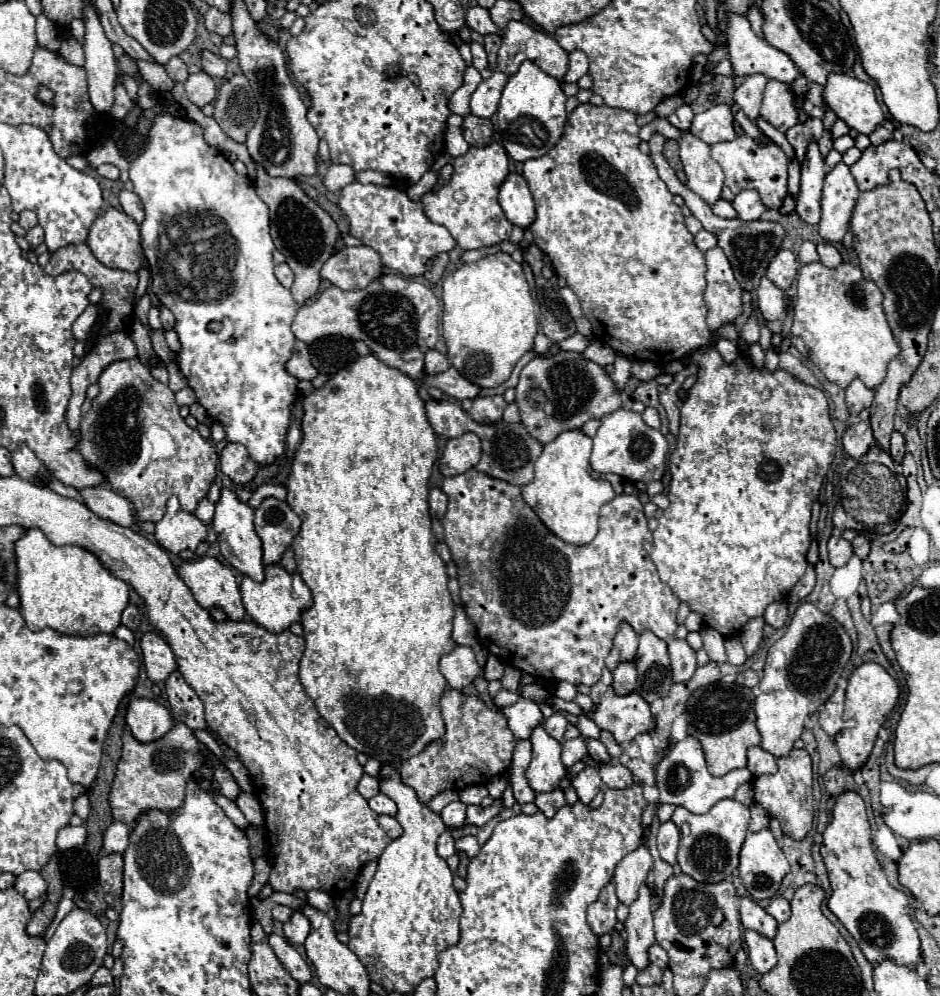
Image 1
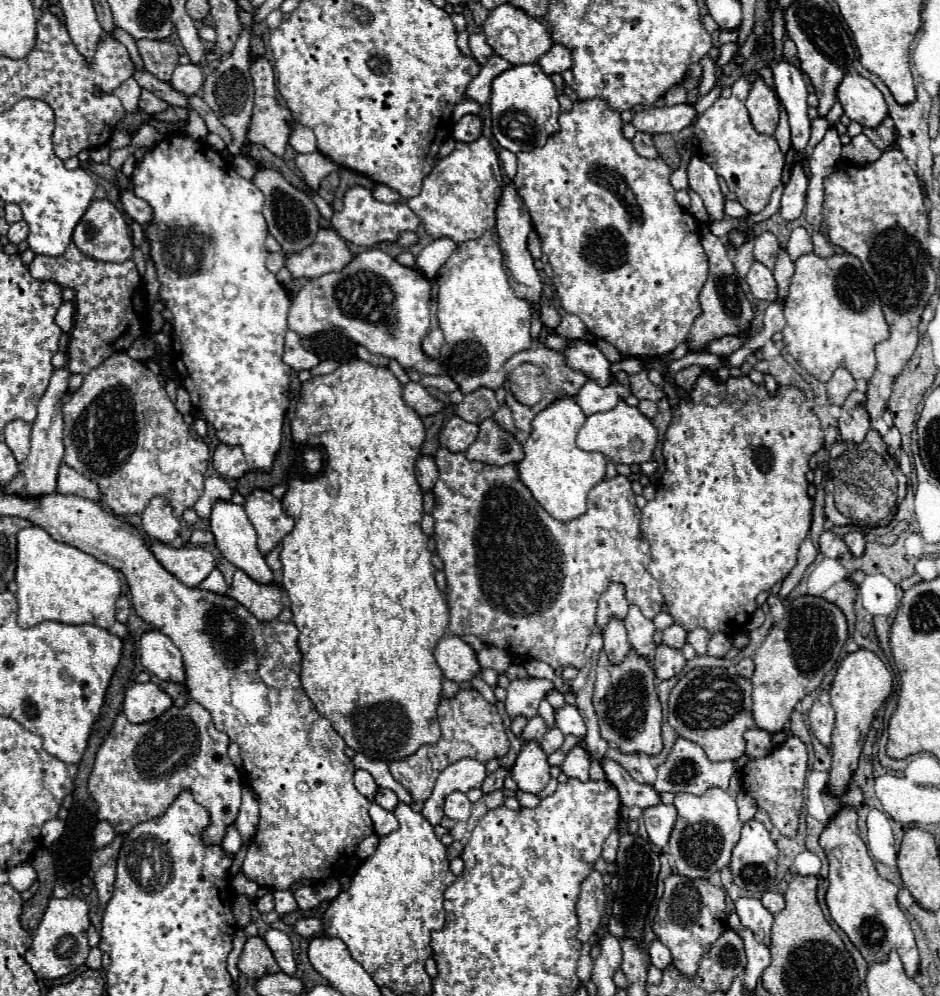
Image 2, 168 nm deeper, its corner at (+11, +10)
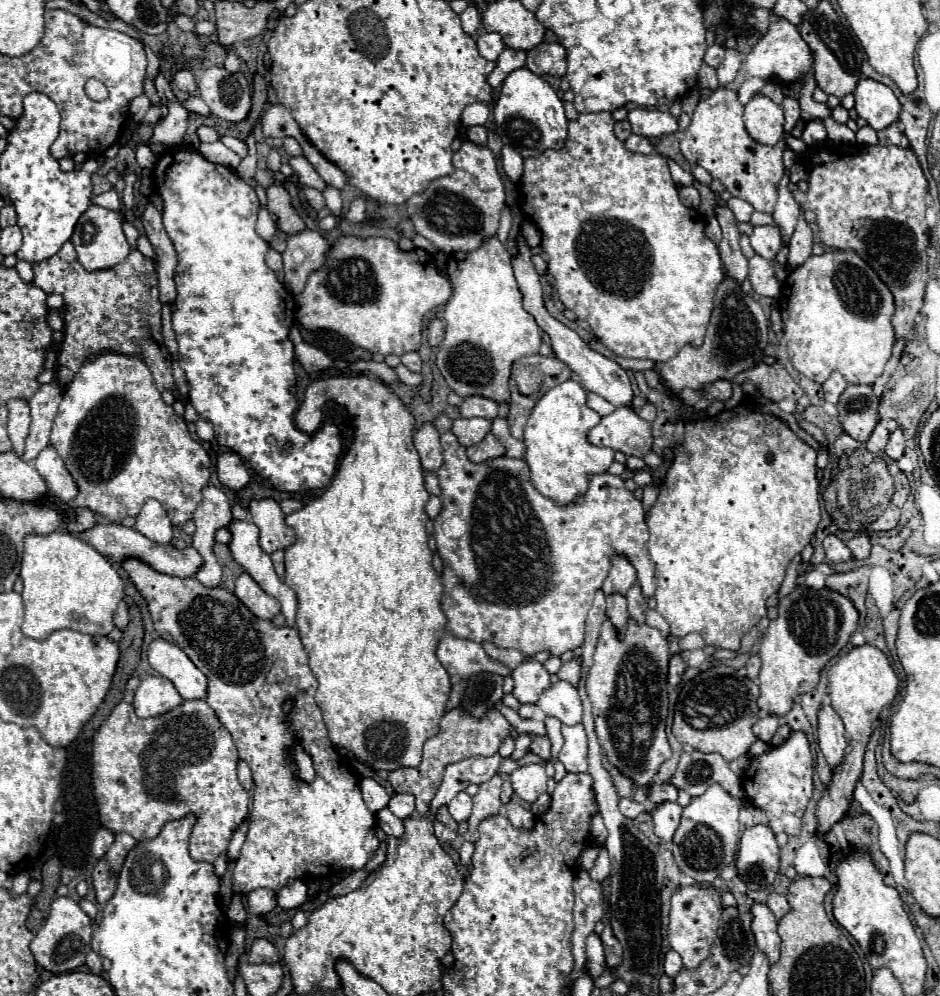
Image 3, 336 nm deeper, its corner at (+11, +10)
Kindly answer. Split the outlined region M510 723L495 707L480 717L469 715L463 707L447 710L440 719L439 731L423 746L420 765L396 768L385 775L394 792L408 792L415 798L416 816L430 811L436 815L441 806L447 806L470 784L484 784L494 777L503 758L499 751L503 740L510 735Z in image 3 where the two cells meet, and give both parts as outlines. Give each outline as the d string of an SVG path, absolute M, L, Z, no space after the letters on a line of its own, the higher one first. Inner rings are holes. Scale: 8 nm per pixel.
M463 707L447 710L440 719L439 731L436 736L429 738L423 746L420 765L396 768L385 775L394 788L394 792L408 792L415 798L416 816L425 816L429 811L432 798L436 795L448 764L460 762L472 756L494 756L499 751L503 740L510 735L510 723L495 707L491 707L480 717L469 715Z
M472 756L460 762L448 764L444 769L442 783L429 805L431 814L436 815L441 806L447 806L460 792L466 791L470 784L484 784L494 777L503 758L494 756Z

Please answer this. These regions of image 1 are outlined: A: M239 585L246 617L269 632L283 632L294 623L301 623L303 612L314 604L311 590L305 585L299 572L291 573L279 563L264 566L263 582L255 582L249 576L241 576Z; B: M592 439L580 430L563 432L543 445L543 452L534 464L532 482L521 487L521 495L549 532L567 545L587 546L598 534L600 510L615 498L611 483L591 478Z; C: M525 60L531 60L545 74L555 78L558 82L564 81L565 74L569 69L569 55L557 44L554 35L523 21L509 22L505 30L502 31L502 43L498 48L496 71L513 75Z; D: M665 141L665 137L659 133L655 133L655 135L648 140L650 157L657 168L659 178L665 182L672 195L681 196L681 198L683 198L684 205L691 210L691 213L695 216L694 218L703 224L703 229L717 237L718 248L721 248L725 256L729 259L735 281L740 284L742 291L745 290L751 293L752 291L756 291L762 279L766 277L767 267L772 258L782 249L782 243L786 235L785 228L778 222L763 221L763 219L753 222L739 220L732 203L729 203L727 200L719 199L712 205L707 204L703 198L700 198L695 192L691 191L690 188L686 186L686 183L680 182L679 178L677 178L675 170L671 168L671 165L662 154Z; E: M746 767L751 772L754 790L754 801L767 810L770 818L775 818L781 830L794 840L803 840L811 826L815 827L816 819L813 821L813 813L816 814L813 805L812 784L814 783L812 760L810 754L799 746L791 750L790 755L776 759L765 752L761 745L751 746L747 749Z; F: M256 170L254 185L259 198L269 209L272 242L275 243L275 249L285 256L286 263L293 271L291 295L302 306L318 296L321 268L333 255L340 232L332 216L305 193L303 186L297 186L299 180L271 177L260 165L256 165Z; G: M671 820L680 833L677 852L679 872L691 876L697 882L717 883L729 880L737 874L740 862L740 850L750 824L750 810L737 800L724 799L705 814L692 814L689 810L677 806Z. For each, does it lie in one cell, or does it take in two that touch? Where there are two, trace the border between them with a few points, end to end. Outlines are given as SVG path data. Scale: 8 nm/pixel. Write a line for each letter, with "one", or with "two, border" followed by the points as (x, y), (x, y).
A: one
B: one
C: one
D: two, border (711, 205), (710, 209), (720, 217), (736, 217)
E: two, border (777, 759), (777, 768), (773, 773), (764, 773), (753, 779)
F: one
G: one

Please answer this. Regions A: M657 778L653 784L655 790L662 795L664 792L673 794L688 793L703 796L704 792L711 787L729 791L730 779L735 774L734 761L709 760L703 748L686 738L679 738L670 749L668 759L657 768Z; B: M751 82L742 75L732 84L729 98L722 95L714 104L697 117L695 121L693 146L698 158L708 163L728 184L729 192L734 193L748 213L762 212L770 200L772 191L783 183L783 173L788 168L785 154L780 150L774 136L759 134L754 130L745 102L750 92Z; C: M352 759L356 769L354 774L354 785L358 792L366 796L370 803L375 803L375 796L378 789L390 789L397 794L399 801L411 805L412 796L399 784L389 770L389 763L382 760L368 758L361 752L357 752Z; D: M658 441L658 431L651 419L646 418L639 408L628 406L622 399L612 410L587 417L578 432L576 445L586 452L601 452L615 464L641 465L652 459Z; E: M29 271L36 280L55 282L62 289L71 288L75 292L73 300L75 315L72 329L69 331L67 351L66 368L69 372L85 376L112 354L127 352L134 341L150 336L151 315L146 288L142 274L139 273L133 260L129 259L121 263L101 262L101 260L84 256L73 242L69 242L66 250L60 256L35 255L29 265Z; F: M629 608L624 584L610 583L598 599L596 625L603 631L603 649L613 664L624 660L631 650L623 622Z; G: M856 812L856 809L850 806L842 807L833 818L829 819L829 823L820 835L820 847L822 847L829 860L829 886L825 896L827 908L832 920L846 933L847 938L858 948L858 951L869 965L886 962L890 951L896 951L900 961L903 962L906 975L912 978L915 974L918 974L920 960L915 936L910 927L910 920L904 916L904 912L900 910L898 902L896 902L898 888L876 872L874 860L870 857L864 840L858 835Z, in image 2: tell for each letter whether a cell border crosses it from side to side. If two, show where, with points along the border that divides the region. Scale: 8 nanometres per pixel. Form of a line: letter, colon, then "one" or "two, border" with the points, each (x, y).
A: one
B: one
C: two, border (357, 769), (364, 769), (379, 787)
D: one
E: one
F: two, border (622, 620), (617, 616), (612, 616), (603, 626), (602, 630)
G: one

